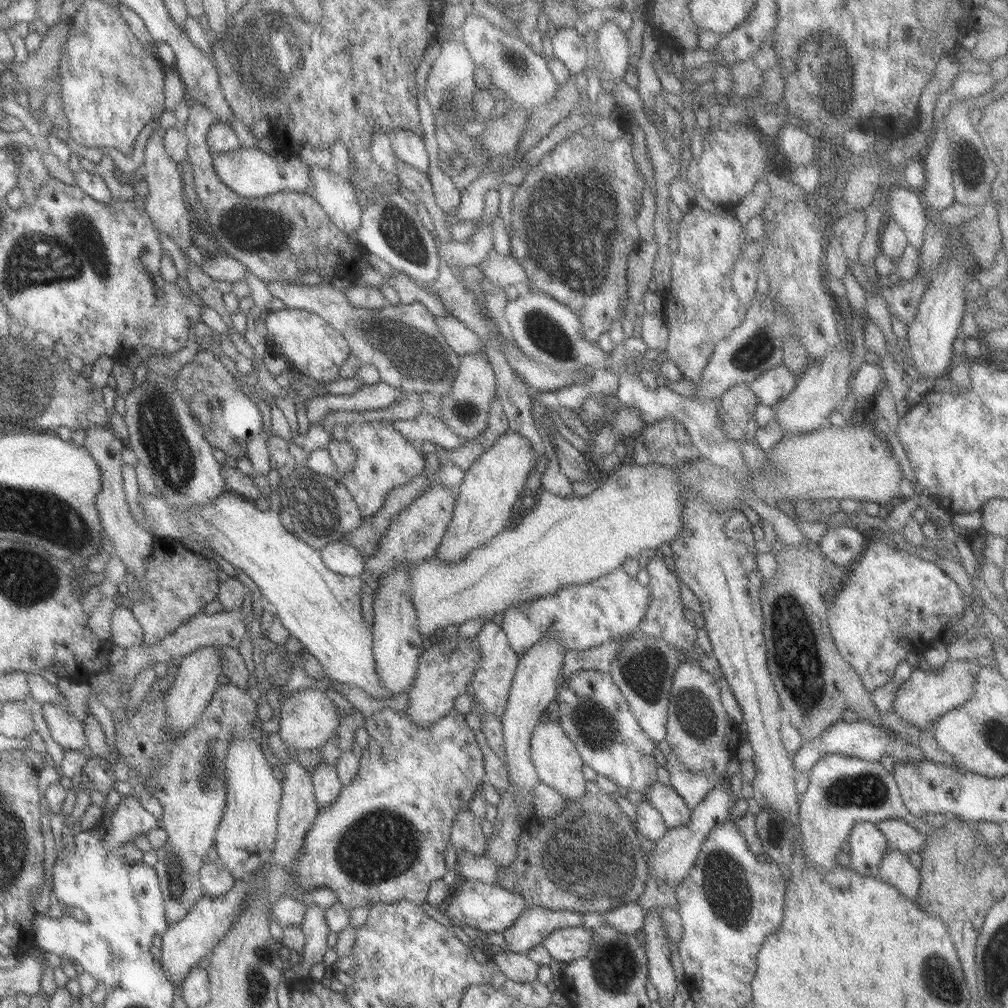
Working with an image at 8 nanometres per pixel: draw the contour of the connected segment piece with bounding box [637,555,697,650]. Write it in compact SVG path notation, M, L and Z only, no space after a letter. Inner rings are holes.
M655 555L647 563L646 570L650 576L648 590L650 591L650 600L646 614L638 626L638 631L644 636L652 636L665 640L674 648L695 648L696 643L696 625L688 622L684 617L684 603L680 596L680 580L676 573L664 563L663 558Z

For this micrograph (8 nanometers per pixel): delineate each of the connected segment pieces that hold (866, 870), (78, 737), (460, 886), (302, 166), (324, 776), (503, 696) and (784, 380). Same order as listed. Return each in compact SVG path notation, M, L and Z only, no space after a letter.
M857 823L846 847L852 870L866 877L875 876L886 850L887 840L874 823Z
M43 704L42 716L50 731L50 736L60 746L60 751L83 750L86 745L83 723L69 713L64 706Z
M459 879L453 886L451 895L450 904L444 913L449 920L460 926L466 924L477 928L483 933L503 932L510 928L526 908L526 901L522 896L509 892L500 884L490 885Z
M243 146L236 151L213 155L213 167L219 179L242 198L259 199L280 191L294 191L308 195L313 192L309 166L298 157L288 157L279 152L270 154Z
M321 763L311 773L311 783L319 810L332 804L343 787L333 766L334 764Z
M492 621L484 624L473 640L479 648L480 660L472 675L470 688L475 692L475 701L501 720L520 656L512 650L504 630Z
M784 364L766 370L759 378L749 384L758 403L771 407L782 401L796 385L796 376Z

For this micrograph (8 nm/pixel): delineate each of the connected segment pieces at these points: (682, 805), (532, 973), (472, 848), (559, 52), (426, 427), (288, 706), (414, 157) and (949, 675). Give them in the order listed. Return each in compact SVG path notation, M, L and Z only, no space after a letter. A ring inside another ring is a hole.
M655 782L648 790L645 790L642 798L662 816L668 829L688 825L691 809L671 786Z
M500 952L492 956L500 973L508 980L531 983L537 980L539 965L522 953Z
M468 809L460 812L452 824L450 845L456 851L456 856L462 852L481 856L487 848L487 840L481 828L481 820Z
M558 28L551 40L553 58L565 64L572 75L587 68L588 50L585 38L580 37L575 28Z
M426 412L413 420L395 420L392 422L395 429L409 441L432 442L446 450L452 450L470 442L468 438L460 438L444 425L438 417L430 416Z
M324 687L308 688L290 693L284 704L281 704L277 733L288 750L295 750L306 758L310 750L320 748L328 739L334 737L338 726L338 706L328 697L326 689Z
M398 127L388 130L388 133L394 156L421 173L428 172L430 160L423 137Z
M952 658L939 671L913 669L908 680L902 683L902 687L898 689L898 694L894 699L893 712L896 712L911 726L916 726L925 732L925 729L936 719L958 708L961 704L966 704L969 698L973 697L975 691L973 680L975 680L980 667L979 662Z

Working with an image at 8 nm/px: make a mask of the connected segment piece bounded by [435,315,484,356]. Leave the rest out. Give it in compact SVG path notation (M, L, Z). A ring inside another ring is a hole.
M452 315L447 317L435 316L435 321L444 341L456 355L464 356L464 354L474 354L474 352L484 350L474 331Z

